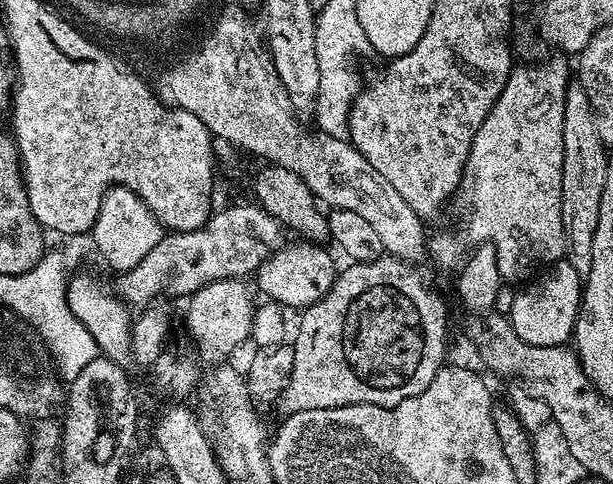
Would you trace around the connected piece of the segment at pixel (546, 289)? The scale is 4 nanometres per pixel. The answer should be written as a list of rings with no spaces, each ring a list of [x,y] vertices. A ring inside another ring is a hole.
[[[555,261],[547,271],[535,276],[522,288],[517,292],[509,313],[517,337],[532,346],[567,344],[574,333],[584,288],[582,278],[570,261]]]

